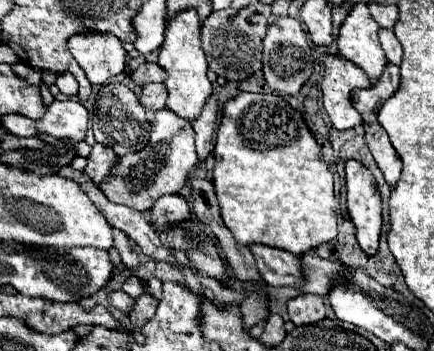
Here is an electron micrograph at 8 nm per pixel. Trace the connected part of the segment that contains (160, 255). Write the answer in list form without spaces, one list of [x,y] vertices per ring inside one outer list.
[[[64,167],[58,173],[62,173],[66,179],[76,181],[78,187],[90,197],[90,201],[110,221],[110,225],[114,225],[116,229],[124,231],[130,239],[134,239],[148,257],[158,259],[158,261],[166,261],[166,263],[174,263],[174,257],[172,257],[170,249],[162,249],[162,245],[158,245],[158,241],[154,241],[154,229],[148,225],[148,221],[144,219],[142,213],[138,213],[138,211],[134,211],[134,209],[130,209],[126,205],[112,203],[98,187],[94,187],[90,177],[86,177],[80,171]]]

